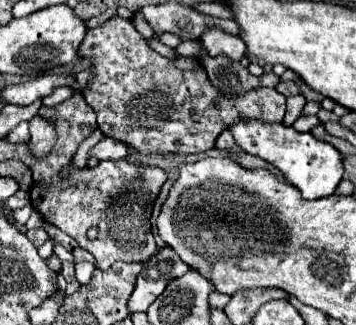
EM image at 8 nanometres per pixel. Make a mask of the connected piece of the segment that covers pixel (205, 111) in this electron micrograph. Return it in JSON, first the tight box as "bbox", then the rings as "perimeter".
{"bbox":[78,17,286,155],"perimeter":[[[112,17],[96,29],[88,29],[78,47],[82,59],[92,59],[92,79],[82,89],[86,103],[98,115],[98,127],[106,137],[122,141],[144,155],[192,155],[214,147],[218,135],[240,119],[280,123],[286,97],[276,89],[256,87],[238,97],[226,97],[206,77],[198,59],[168,59],[152,51],[130,19]]]}

